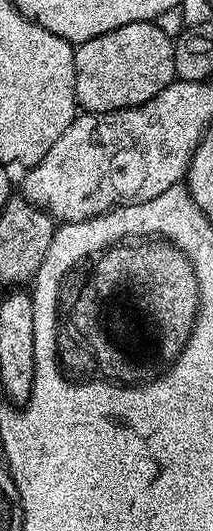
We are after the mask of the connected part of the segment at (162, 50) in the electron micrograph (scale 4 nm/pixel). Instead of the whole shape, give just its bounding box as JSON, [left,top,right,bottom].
[75,21,176,112]

